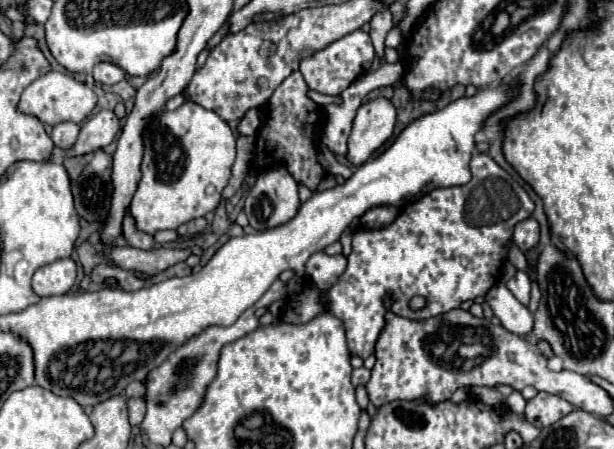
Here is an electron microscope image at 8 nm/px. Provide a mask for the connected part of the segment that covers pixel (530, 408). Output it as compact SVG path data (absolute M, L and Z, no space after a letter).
M540 392L536 398L528 400L524 416L536 428L546 428L546 426L558 422L560 418L564 418L570 412L572 412L570 402L566 402L566 400L562 400L562 398L554 396L554 394Z

